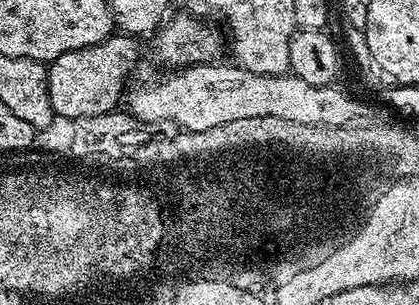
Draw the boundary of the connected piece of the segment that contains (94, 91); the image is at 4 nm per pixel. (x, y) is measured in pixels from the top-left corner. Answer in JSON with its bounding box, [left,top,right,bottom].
[48,32,136,120]

